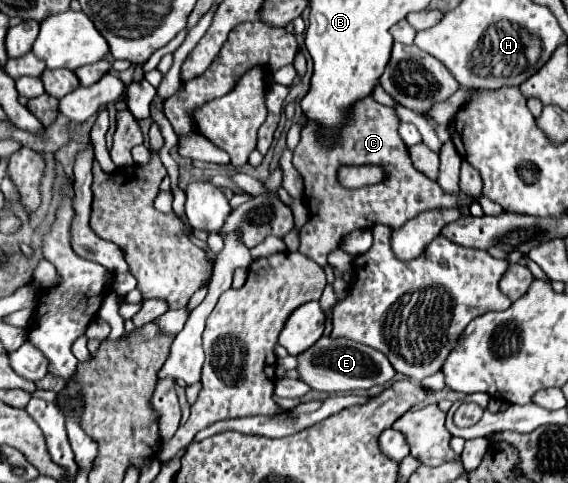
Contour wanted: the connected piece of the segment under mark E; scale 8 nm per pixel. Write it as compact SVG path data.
M323 335L323 339L315 343L315 347L305 351L297 359L299 359L301 379L315 391L349 393L357 389L383 385L395 377L395 369L391 367L387 355L383 355L381 351L363 343L347 341L347 339L331 339L329 335Z

